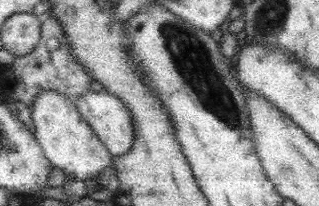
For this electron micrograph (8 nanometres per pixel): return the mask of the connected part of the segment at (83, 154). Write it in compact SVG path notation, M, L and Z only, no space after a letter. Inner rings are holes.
M55 90L41 92L33 108L33 119L36 121L36 136L43 146L46 156L54 163L54 167L64 169L73 181L87 181L95 178L101 171L115 165L116 157L112 155L108 145L99 137L96 129L83 117L79 106L65 94Z

